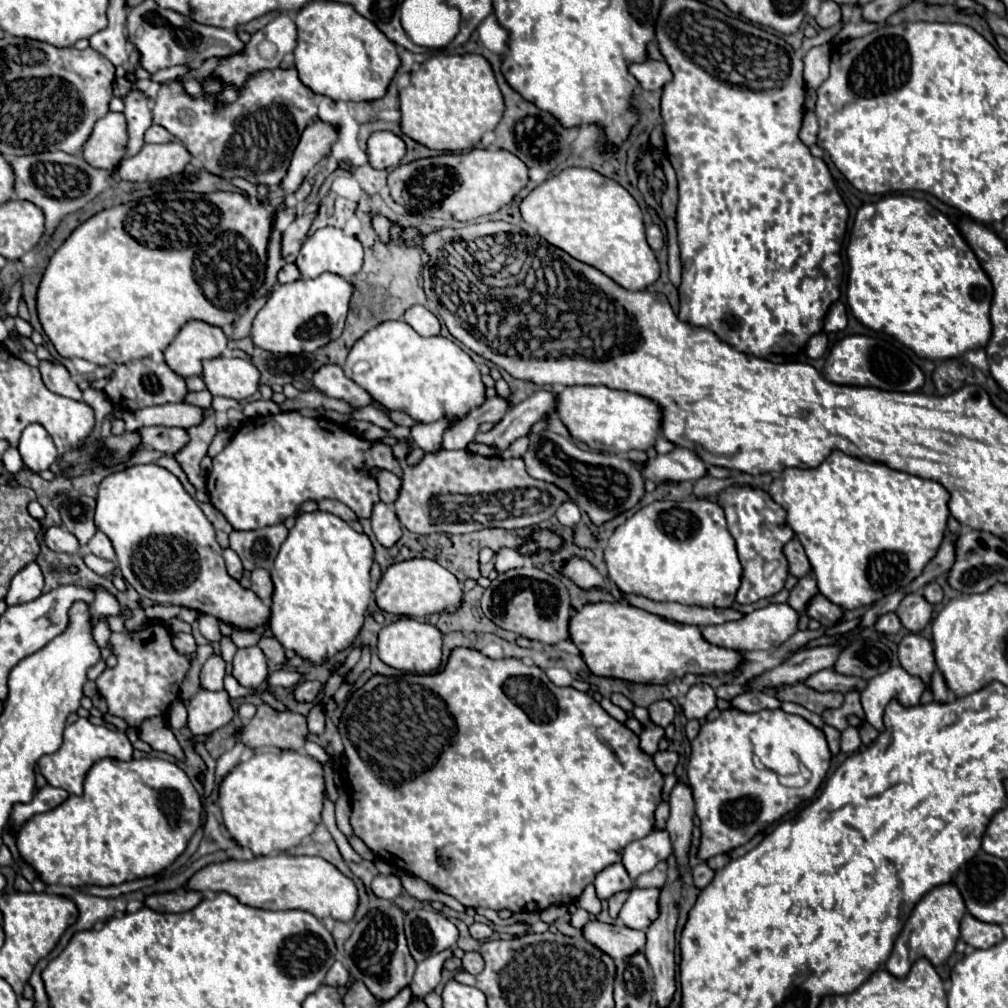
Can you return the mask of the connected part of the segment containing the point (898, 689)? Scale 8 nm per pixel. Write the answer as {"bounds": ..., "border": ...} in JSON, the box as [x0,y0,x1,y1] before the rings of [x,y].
{"bounds":[862,665,926,731],"border":[[[900,665],[890,667],[886,673],[872,677],[862,691],[862,707],[866,713],[866,721],[878,731],[884,729],[882,725],[884,705],[888,705],[892,697],[904,701],[904,705],[916,705],[924,689],[926,685],[920,677],[906,673]]]}

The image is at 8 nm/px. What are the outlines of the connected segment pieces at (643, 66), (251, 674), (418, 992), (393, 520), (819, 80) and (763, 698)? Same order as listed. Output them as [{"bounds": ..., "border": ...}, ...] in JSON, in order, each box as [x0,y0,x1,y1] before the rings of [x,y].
[{"bounds":[628,59,672,91],"border":[[[646,59],[642,63],[630,63],[628,71],[636,77],[638,85],[646,91],[662,89],[664,83],[672,79],[672,71],[668,69],[668,65],[664,61],[654,61],[654,59]]]},{"bounds":[232,647,268,689],"border":[[[260,647],[238,649],[234,655],[234,671],[232,675],[240,685],[248,689],[258,689],[268,677],[268,659]]]},{"bounds":[410,951,452,999],"border":[[[452,951],[438,953],[436,957],[428,957],[426,961],[420,961],[410,985],[412,999],[424,999],[428,993],[434,991],[434,987],[440,983],[440,971],[444,961],[452,955]]]},{"bounds":[370,501,402,547],"border":[[[378,501],[372,509],[370,521],[372,521],[372,531],[374,531],[376,539],[384,547],[392,547],[402,537],[402,527],[400,527],[400,521],[398,521],[392,505]]]},{"bounds":[804,45,832,89],"border":[[[820,45],[804,55],[804,83],[808,89],[818,89],[828,79],[832,45]]]},{"bounds":[730,691,780,713],"border":[[[764,691],[740,693],[730,703],[732,703],[732,707],[746,711],[746,713],[756,713],[756,711],[762,711],[762,709],[778,709],[780,707],[780,701],[774,695],[764,693]]]}]

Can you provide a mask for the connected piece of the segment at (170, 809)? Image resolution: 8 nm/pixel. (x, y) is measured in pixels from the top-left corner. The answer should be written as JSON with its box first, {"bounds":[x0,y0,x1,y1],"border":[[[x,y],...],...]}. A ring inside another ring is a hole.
{"bounds":[16,757,202,887],"border":[[[144,757],[144,759],[132,759],[132,761],[118,761],[118,759],[100,759],[98,763],[92,765],[92,769],[86,775],[84,781],[84,795],[82,797],[68,797],[68,801],[64,801],[62,805],[58,805],[56,809],[50,809],[48,813],[36,815],[32,817],[28,823],[22,825],[18,839],[16,839],[16,847],[22,855],[22,859],[26,863],[30,863],[40,879],[46,885],[66,885],[66,887],[80,887],[80,885],[120,885],[124,881],[134,881],[134,879],[142,879],[142,877],[150,877],[162,869],[166,869],[168,865],[172,865],[186,849],[190,837],[196,833],[196,829],[200,827],[200,811],[202,811],[202,803],[200,803],[200,795],[194,789],[192,781],[188,779],[188,775],[170,761],[164,759],[152,759],[152,757]]]}

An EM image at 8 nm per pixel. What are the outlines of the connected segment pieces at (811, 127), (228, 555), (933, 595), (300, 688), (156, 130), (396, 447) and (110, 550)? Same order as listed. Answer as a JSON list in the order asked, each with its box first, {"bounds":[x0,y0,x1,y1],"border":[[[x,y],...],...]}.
[{"bounds":[798,111,818,145],"border":[[[812,111],[804,113],[804,121],[802,121],[802,129],[798,133],[800,141],[804,145],[814,145],[816,143],[816,135],[818,135],[818,121],[816,121],[816,115]]]},{"bounds":[224,549,242,581],"border":[[[224,549],[224,561],[226,561],[226,569],[228,569],[228,575],[236,581],[242,579],[242,561],[240,557],[232,551],[232,549]]]},{"bounds":[922,583,942,603],"border":[[[932,583],[932,585],[926,585],[922,589],[922,595],[930,601],[930,603],[940,603],[942,601],[942,587],[938,583]]]},{"bounds":[294,681,324,703],"border":[[[302,681],[294,689],[294,699],[300,703],[314,703],[320,691],[324,691],[324,685],[320,681]]]},{"bounds":[146,125,174,143],"border":[[[152,125],[148,131],[146,131],[146,143],[168,143],[168,141],[174,141],[174,137],[160,125]]]},{"bounds":[392,439,414,461],"border":[[[400,439],[400,441],[396,441],[392,445],[392,453],[394,453],[394,457],[398,461],[404,461],[412,449],[414,449],[414,443],[410,439]]]},{"bounds":[88,531,116,561],"border":[[[98,531],[90,541],[88,541],[88,549],[90,553],[94,553],[96,557],[102,557],[102,559],[110,559],[110,561],[116,561],[116,555],[114,555],[114,547],[110,543],[110,539]]]}]

